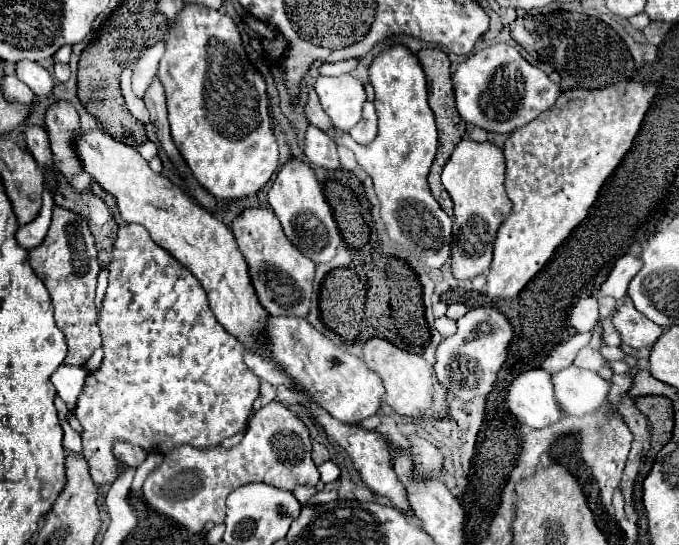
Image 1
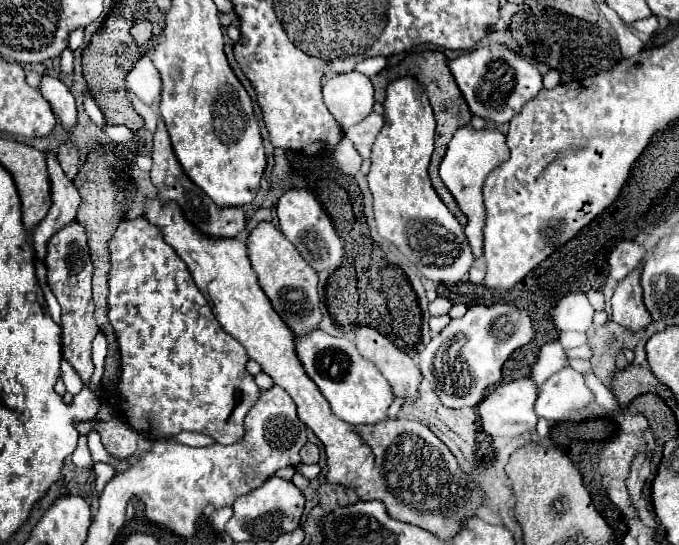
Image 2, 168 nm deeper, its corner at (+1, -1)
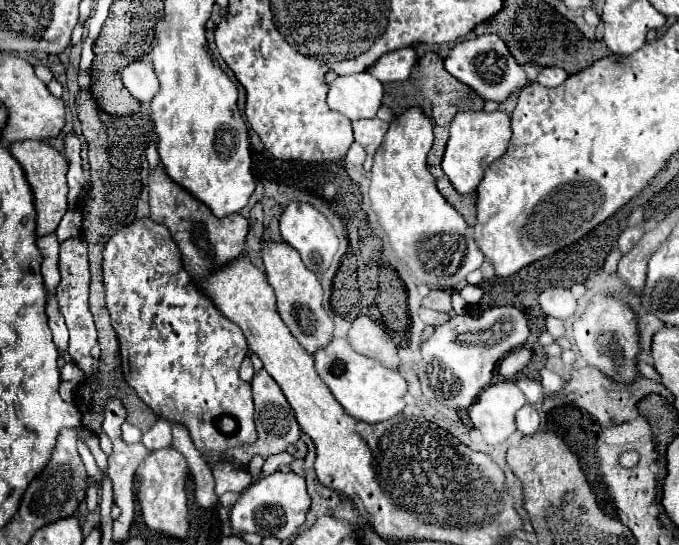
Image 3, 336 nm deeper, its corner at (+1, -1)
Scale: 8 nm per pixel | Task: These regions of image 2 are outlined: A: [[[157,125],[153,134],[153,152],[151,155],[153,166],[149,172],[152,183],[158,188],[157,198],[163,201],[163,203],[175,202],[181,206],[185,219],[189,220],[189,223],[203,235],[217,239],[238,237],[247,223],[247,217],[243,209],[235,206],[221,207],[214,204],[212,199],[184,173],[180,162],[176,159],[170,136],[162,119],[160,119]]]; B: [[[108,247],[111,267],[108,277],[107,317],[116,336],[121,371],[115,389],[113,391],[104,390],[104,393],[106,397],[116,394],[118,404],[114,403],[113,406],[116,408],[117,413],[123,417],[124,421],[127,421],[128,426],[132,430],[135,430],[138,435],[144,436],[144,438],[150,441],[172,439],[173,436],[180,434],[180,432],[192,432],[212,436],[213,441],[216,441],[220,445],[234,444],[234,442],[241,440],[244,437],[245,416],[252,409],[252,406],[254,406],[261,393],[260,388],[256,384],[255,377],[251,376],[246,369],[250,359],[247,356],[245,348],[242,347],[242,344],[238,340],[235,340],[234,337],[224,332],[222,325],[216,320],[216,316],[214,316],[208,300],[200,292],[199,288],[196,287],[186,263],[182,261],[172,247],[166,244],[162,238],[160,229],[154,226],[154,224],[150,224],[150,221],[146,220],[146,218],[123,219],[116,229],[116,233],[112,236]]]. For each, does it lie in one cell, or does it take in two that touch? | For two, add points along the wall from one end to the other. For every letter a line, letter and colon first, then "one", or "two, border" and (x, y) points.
A: one
B: one

